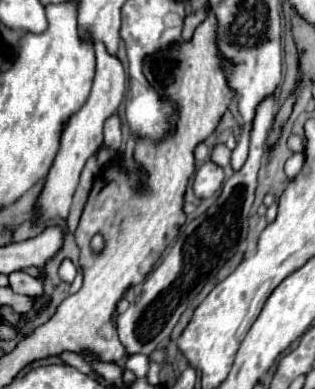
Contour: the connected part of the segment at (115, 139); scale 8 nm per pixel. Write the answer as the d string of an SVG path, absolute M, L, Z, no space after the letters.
M113 115L113 117L109 117L105 121L103 135L105 135L105 139L103 139L103 147L101 149L113 149L113 151L117 151L121 147L123 137L121 137L121 123L119 123L117 115Z

